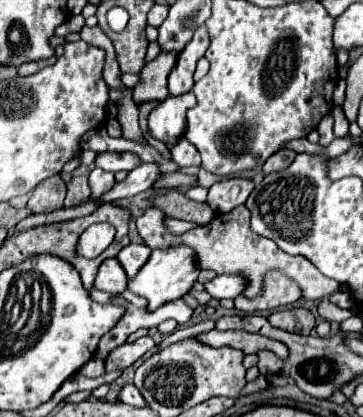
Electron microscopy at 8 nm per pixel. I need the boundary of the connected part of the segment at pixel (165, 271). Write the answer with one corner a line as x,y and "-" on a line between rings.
171,247
167,251
153,249
151,257
139,269
139,273
135,275
135,279
129,279
127,289
131,293
147,299
147,303
149,303
147,311
155,311
157,307
183,297
193,287
193,283
197,281
197,275
199,275
197,259
195,259
195,253
189,247

